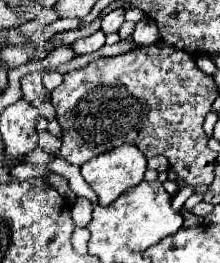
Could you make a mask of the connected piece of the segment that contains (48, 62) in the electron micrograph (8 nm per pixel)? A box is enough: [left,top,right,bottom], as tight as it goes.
[36,46,75,71]

